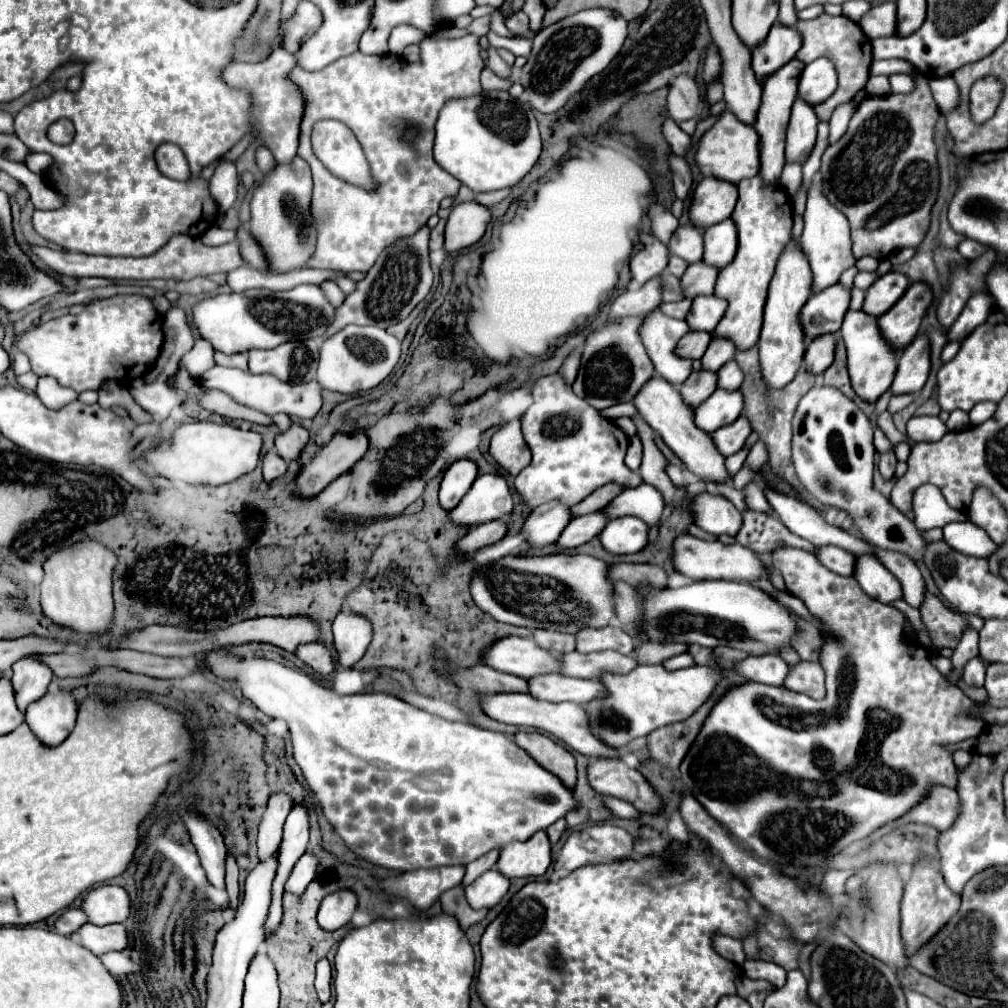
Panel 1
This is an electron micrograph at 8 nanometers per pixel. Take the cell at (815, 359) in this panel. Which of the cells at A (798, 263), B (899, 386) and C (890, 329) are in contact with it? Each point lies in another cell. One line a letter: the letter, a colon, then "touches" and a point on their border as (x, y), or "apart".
A: touches (804, 354)
B: apart
C: apart

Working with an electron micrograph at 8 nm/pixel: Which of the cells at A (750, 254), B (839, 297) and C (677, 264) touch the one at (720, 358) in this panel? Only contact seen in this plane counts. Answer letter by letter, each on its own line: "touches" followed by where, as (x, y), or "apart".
A: touches (729, 337)
B: apart
C: apart

